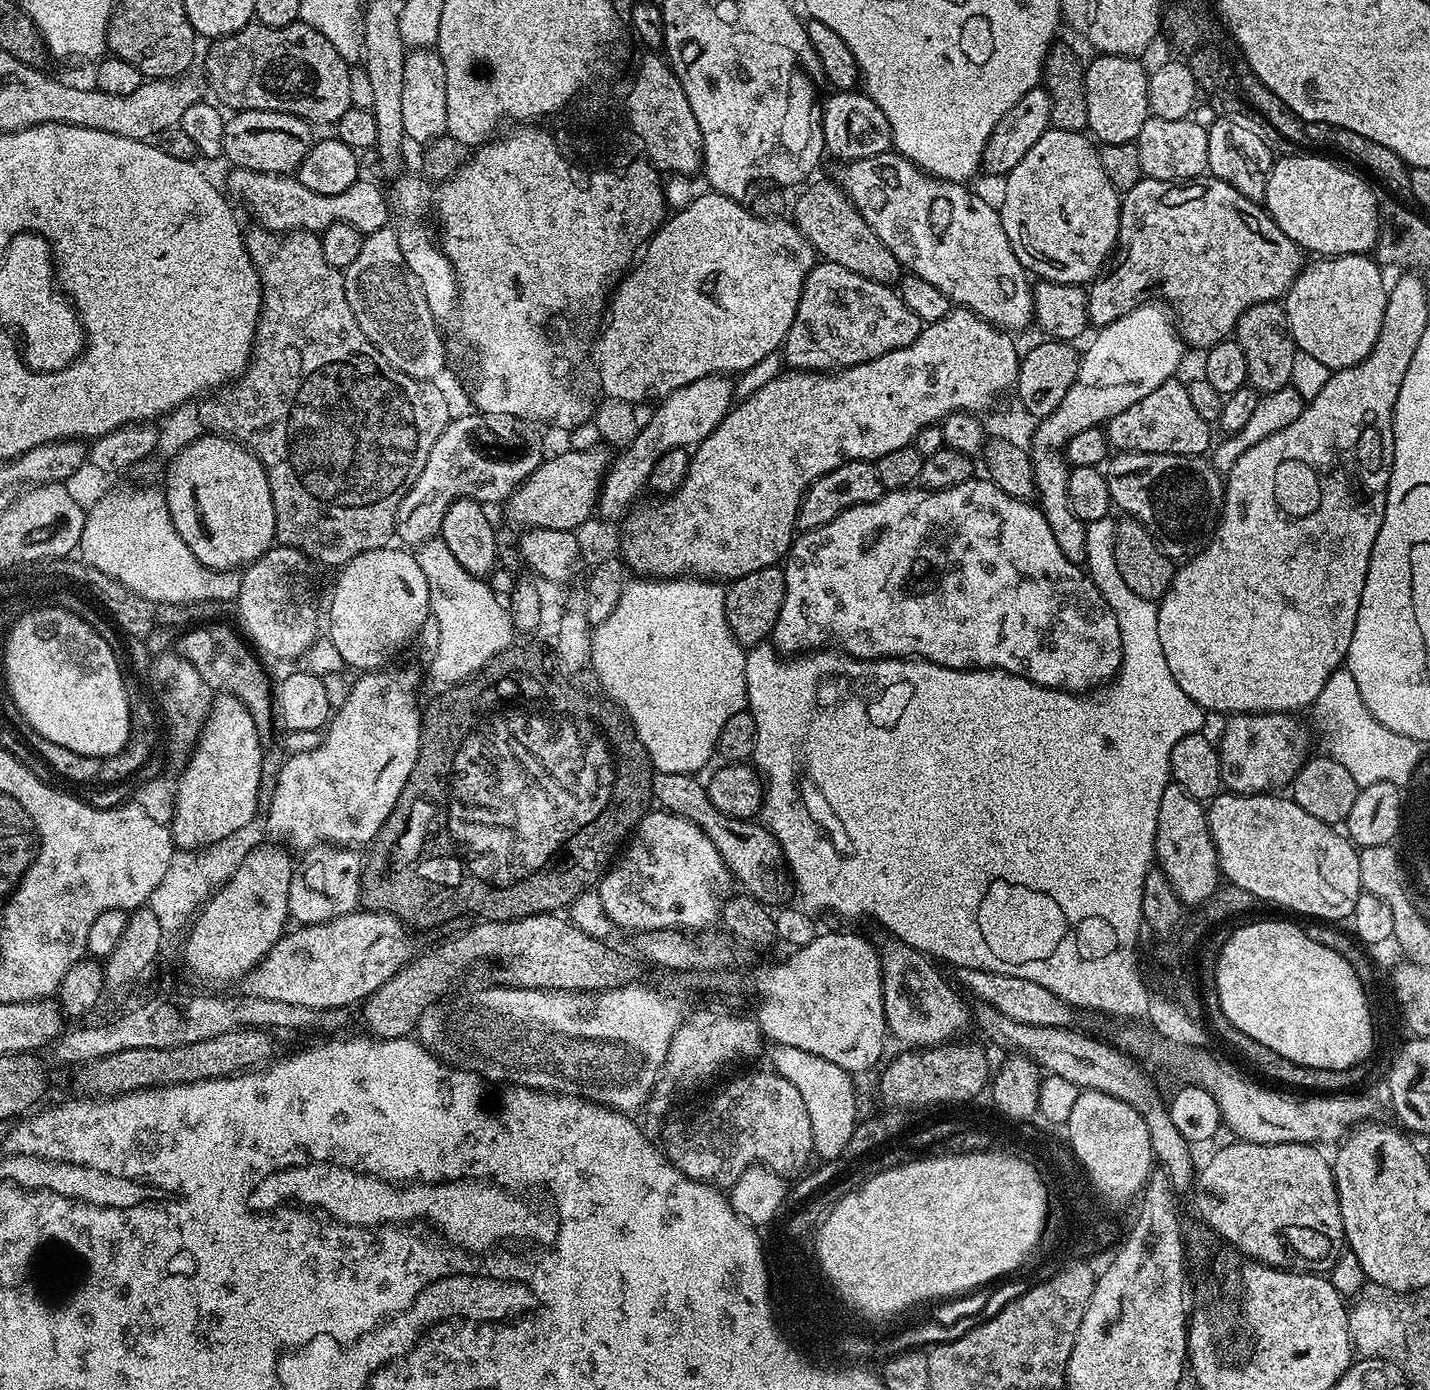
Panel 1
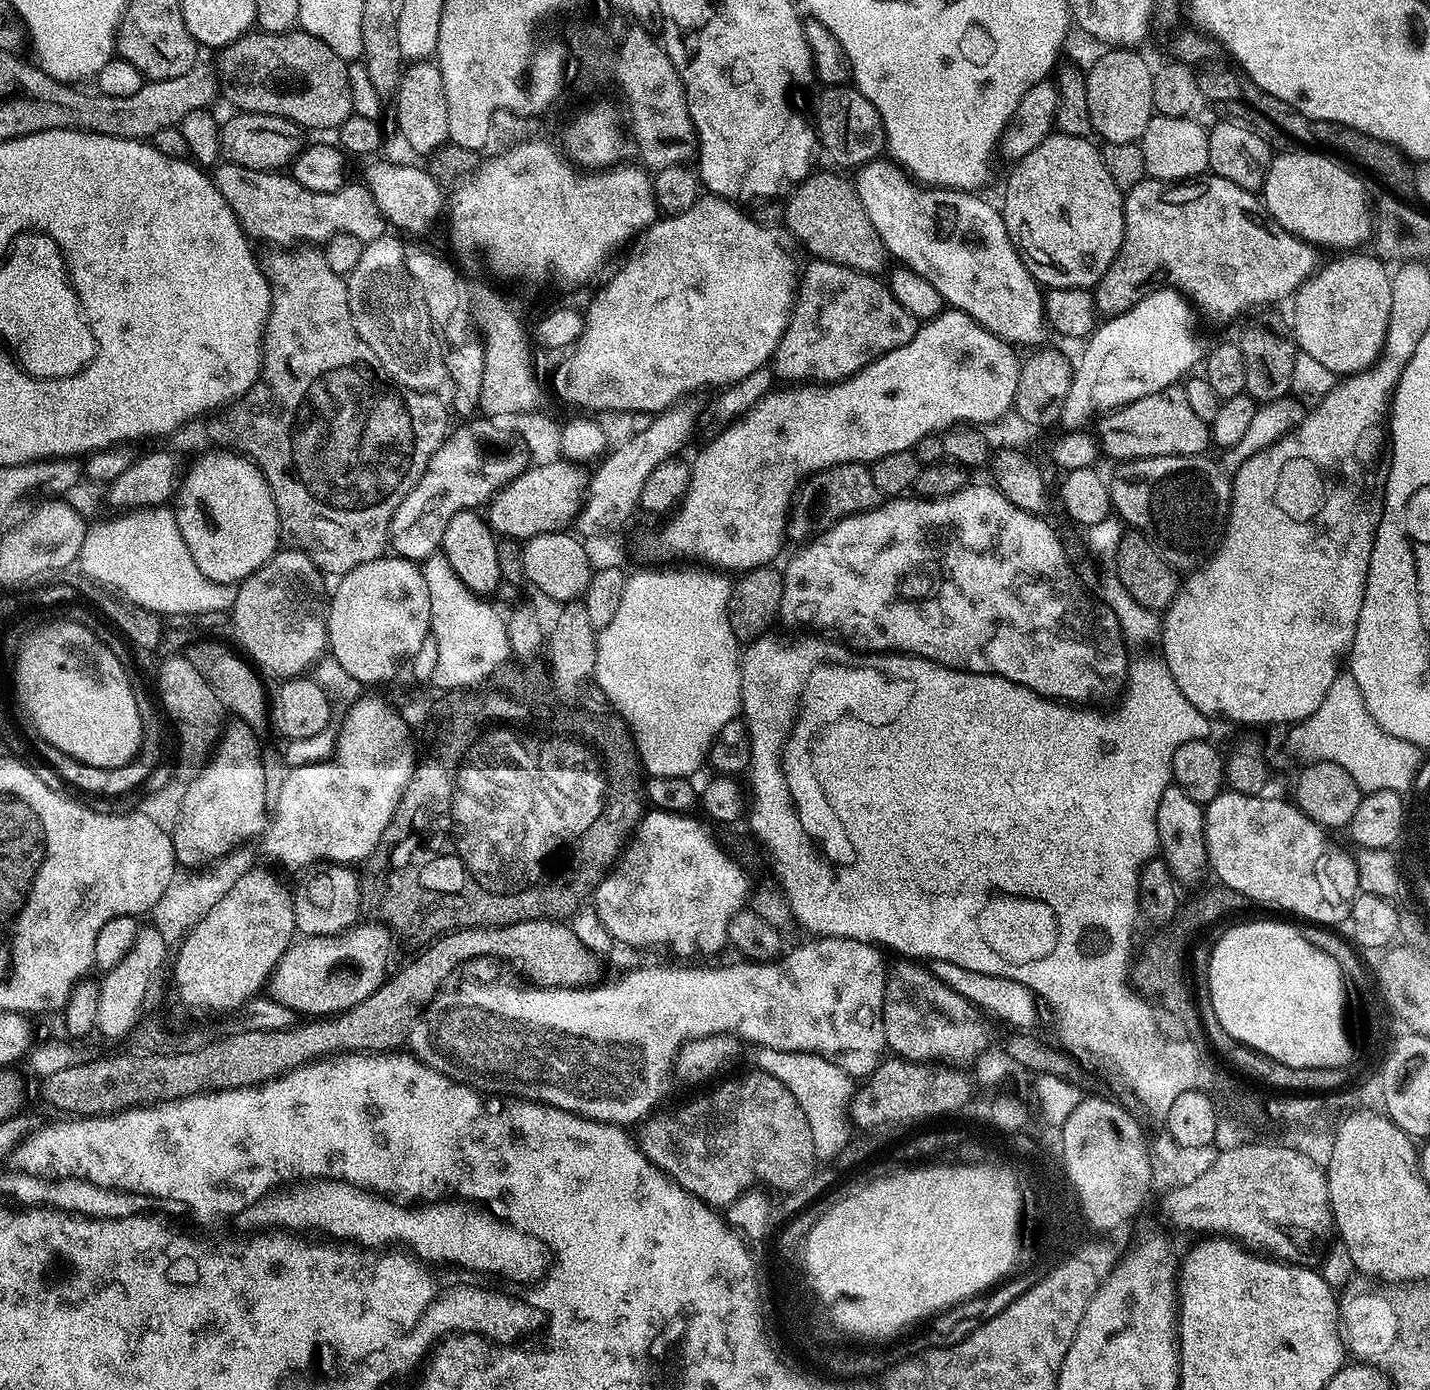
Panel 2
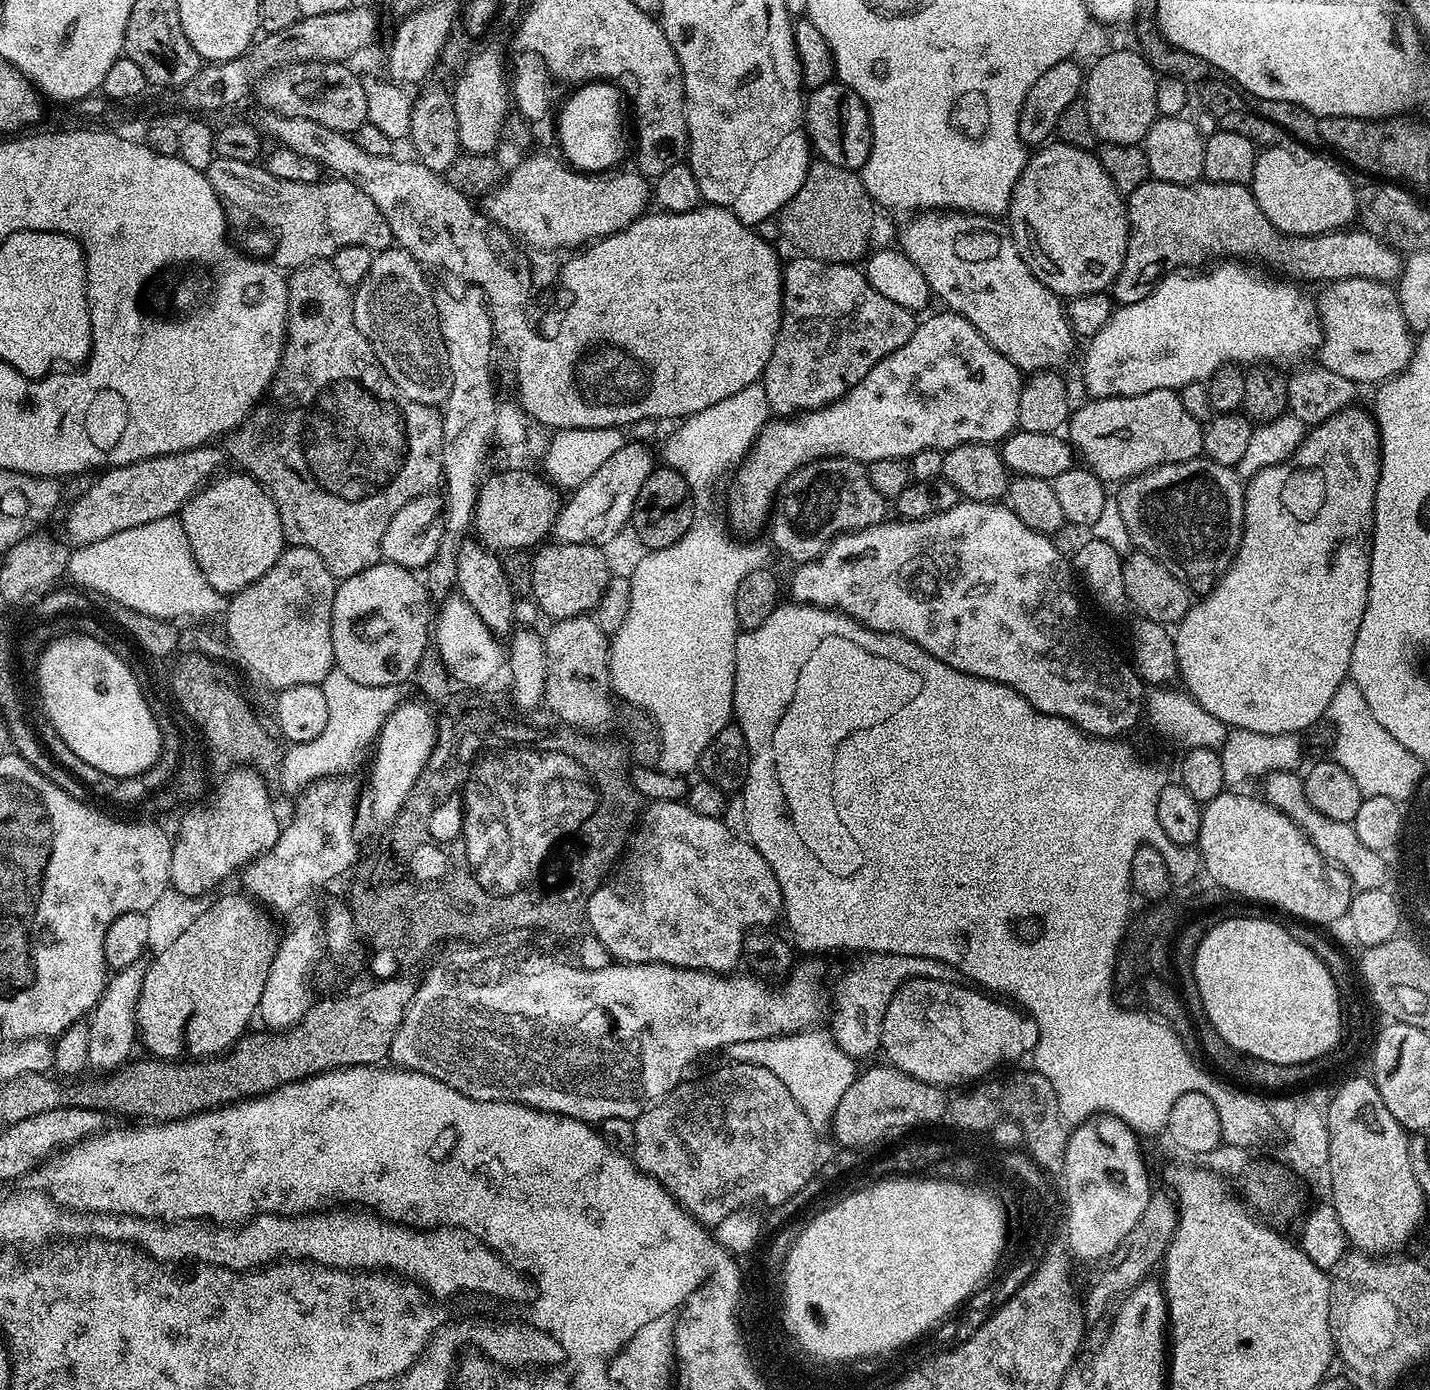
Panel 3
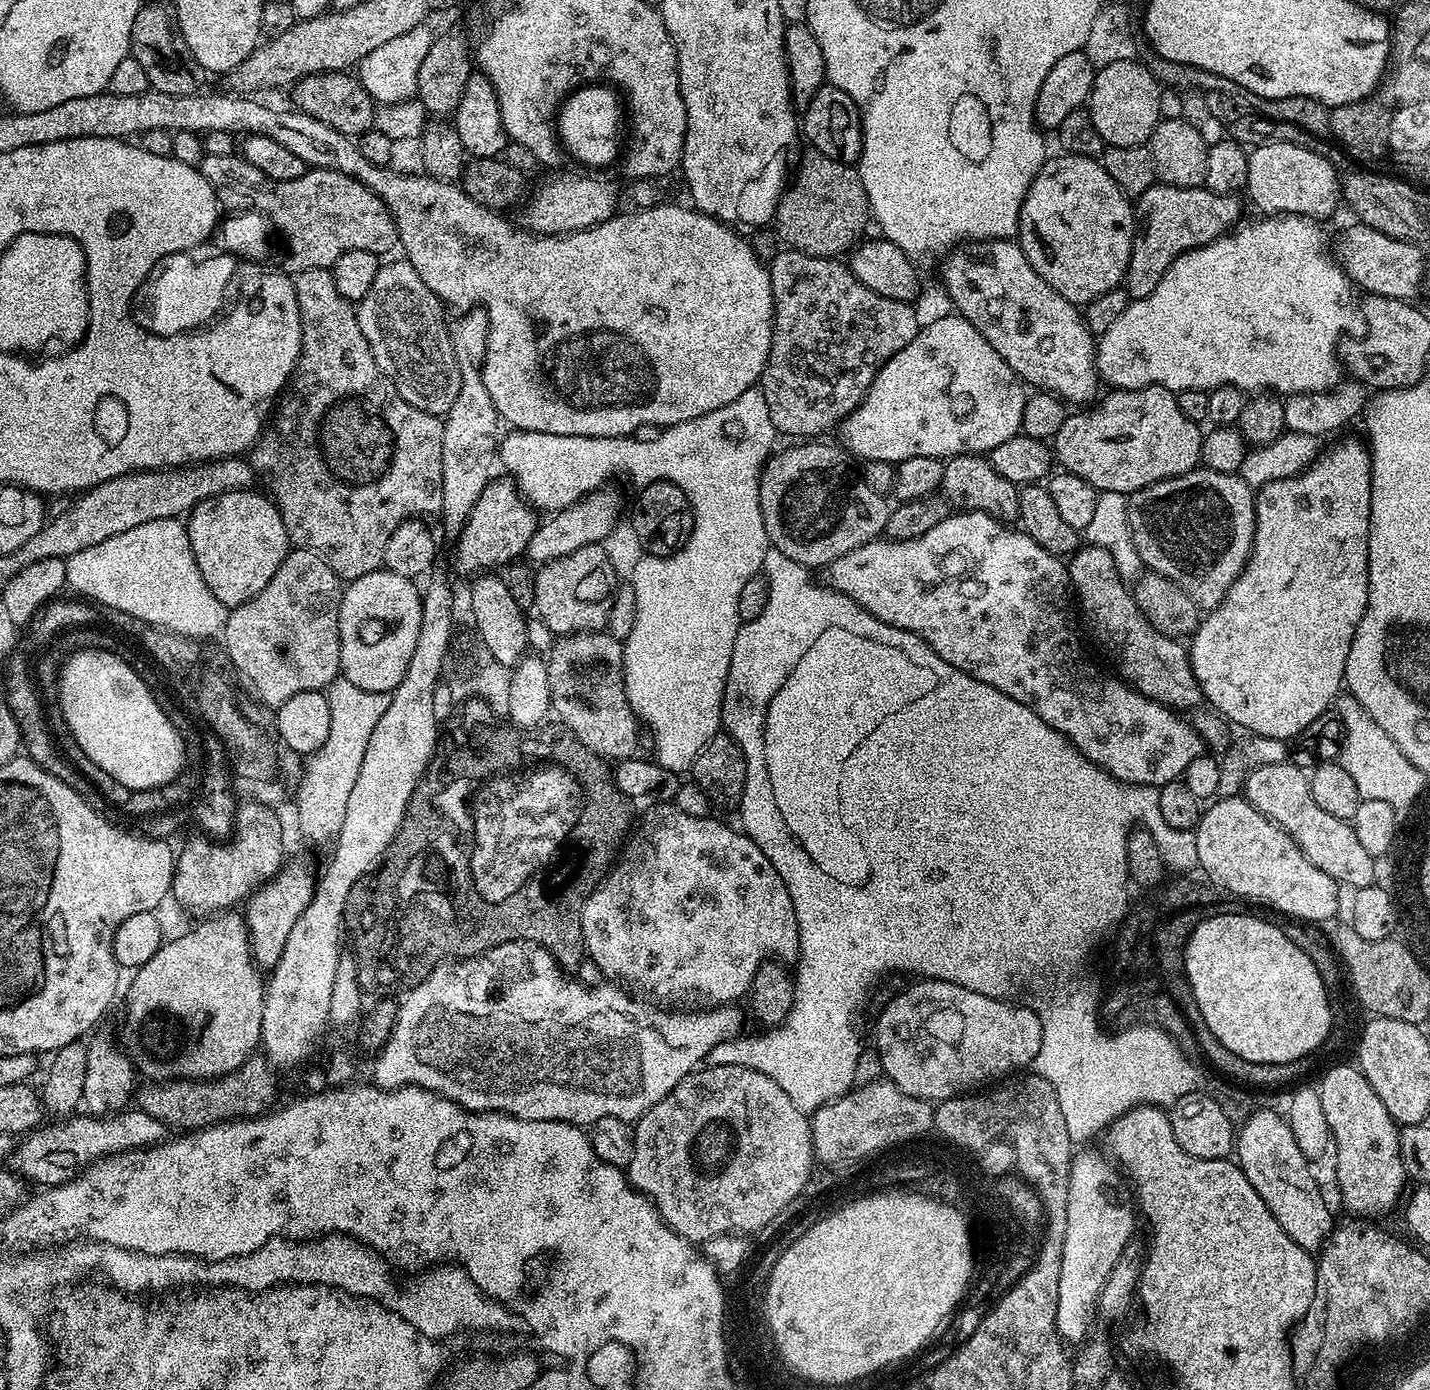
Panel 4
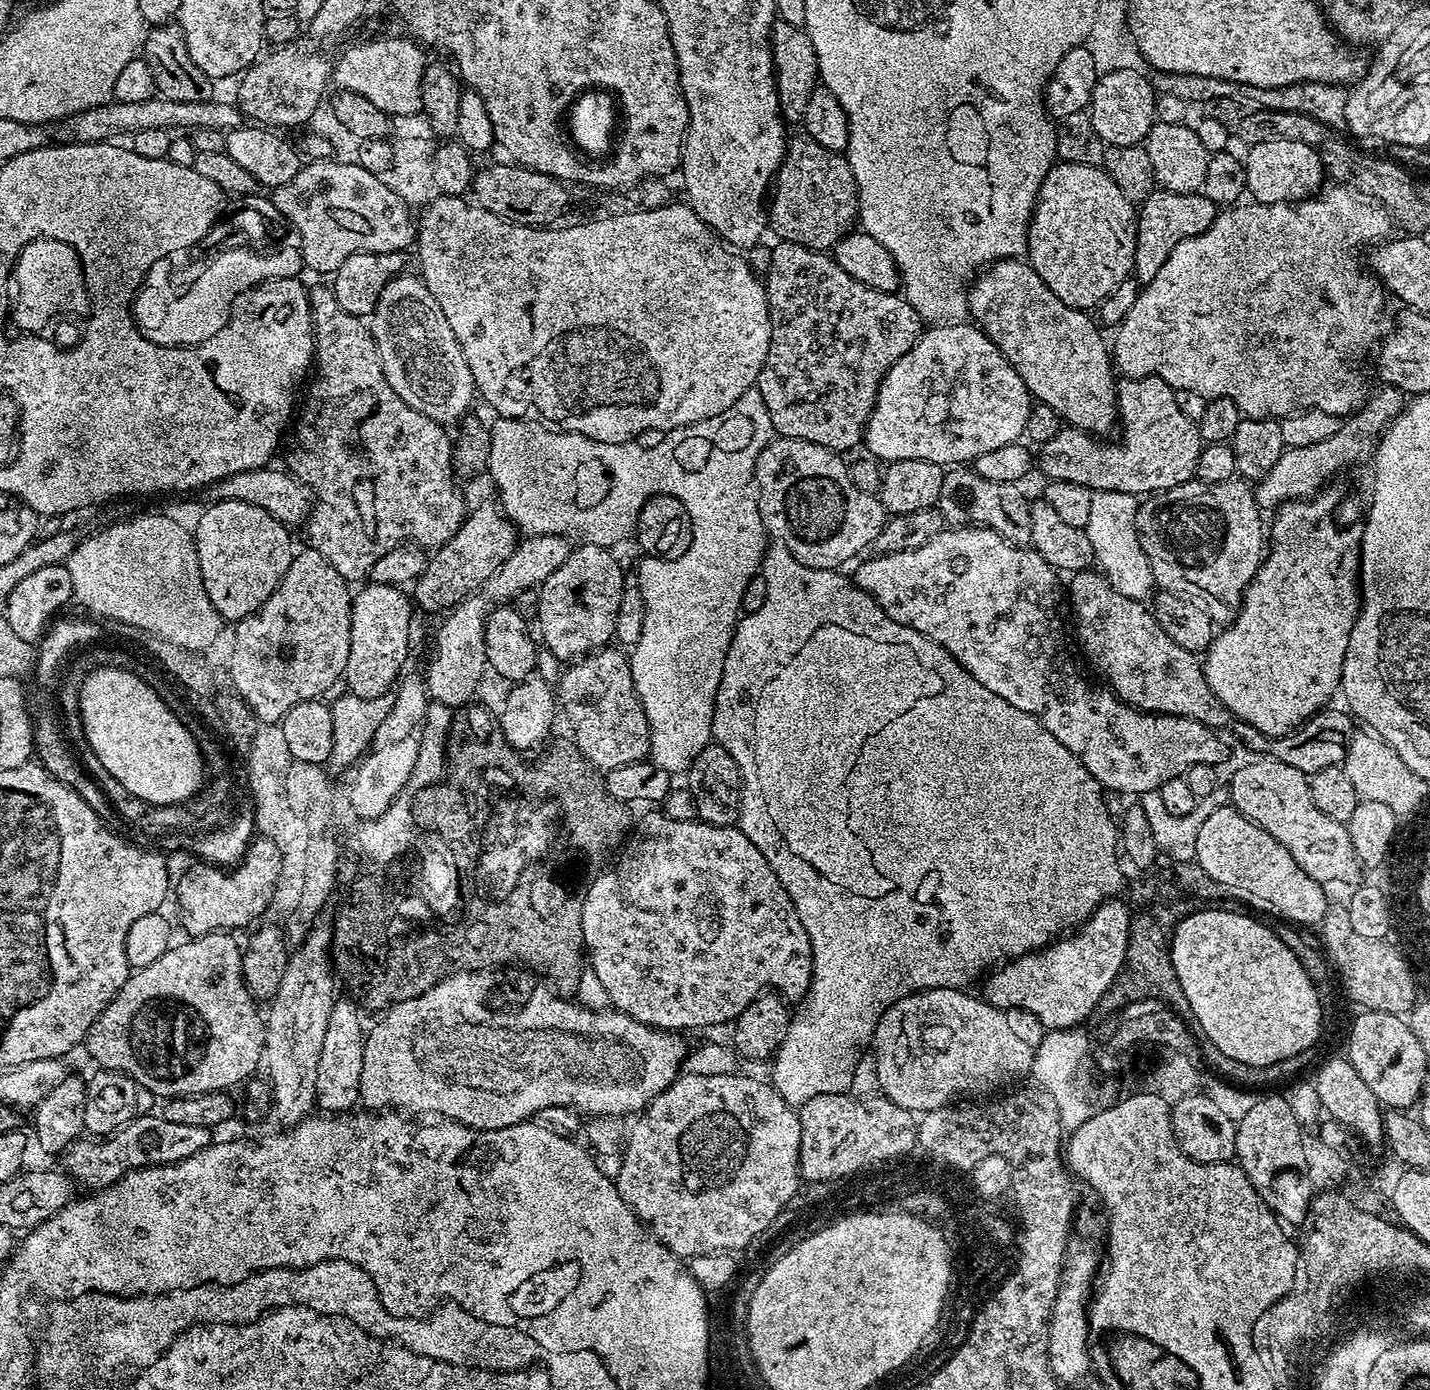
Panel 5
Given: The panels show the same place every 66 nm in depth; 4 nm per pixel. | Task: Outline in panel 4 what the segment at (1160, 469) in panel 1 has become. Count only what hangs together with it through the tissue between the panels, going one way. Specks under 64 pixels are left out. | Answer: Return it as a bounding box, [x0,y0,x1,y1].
[1128,466,1256,610]

